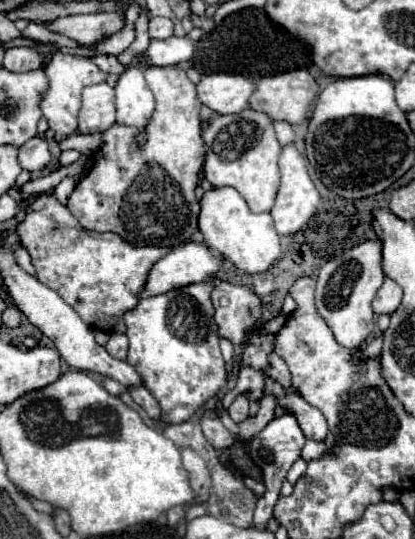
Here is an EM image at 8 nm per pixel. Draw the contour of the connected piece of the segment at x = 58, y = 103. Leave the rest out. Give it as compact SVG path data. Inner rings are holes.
M60 52L54 54L52 60L46 64L46 74L50 80L50 90L46 92L46 96L42 100L42 112L44 112L44 118L48 120L50 128L54 130L54 138L60 142L76 130L82 90L90 84L98 84L98 82L106 80L106 74L90 58L70 56L70 54L60 54Z

